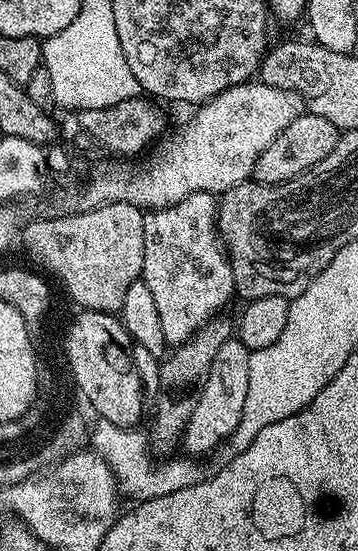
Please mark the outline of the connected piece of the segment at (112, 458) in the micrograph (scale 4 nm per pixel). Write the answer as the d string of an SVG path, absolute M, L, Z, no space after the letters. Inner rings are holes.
M97 419L90 428L90 448L96 453L98 458L102 458L102 462L116 479L116 486L121 497L129 496L132 502L142 500L153 500L154 498L162 498L166 494L174 494L174 490L182 490L194 486L200 480L205 479L206 471L204 472L203 463L188 462L192 464L152 464L150 455L149 437L139 427L133 426L130 428L119 428L114 426L114 422L106 422L105 420Z

